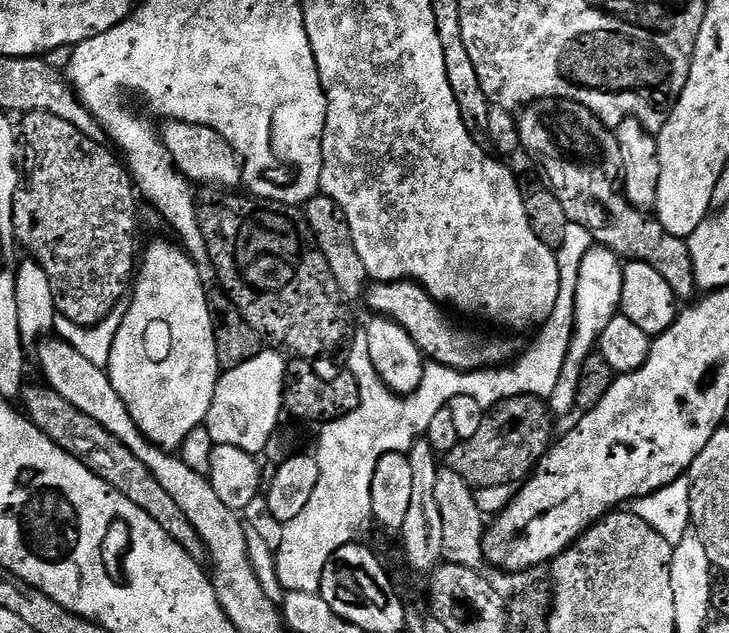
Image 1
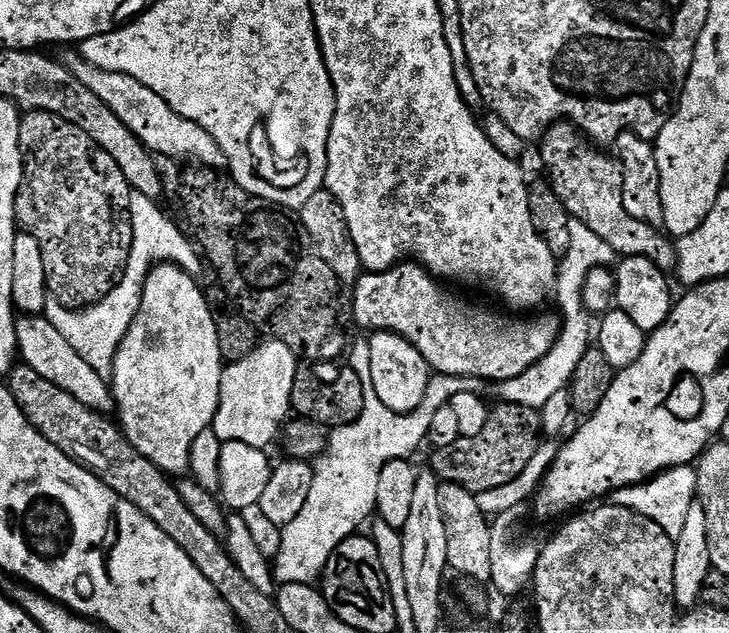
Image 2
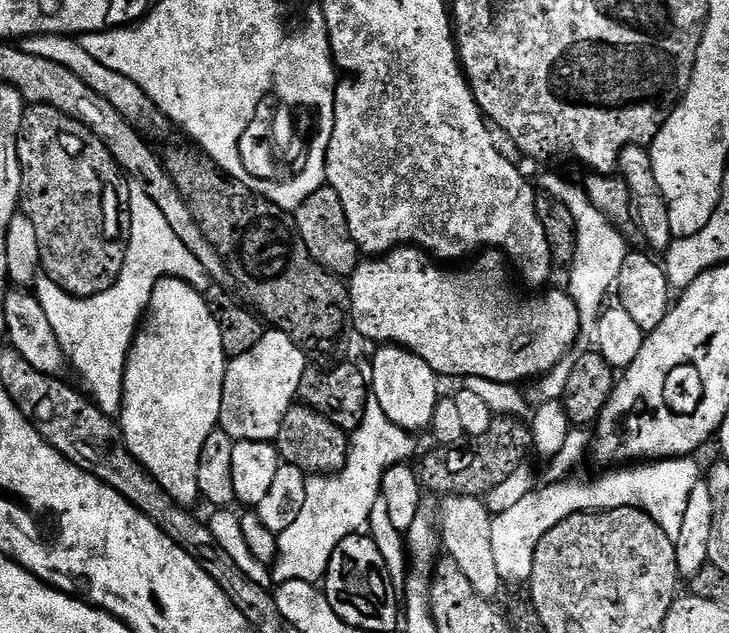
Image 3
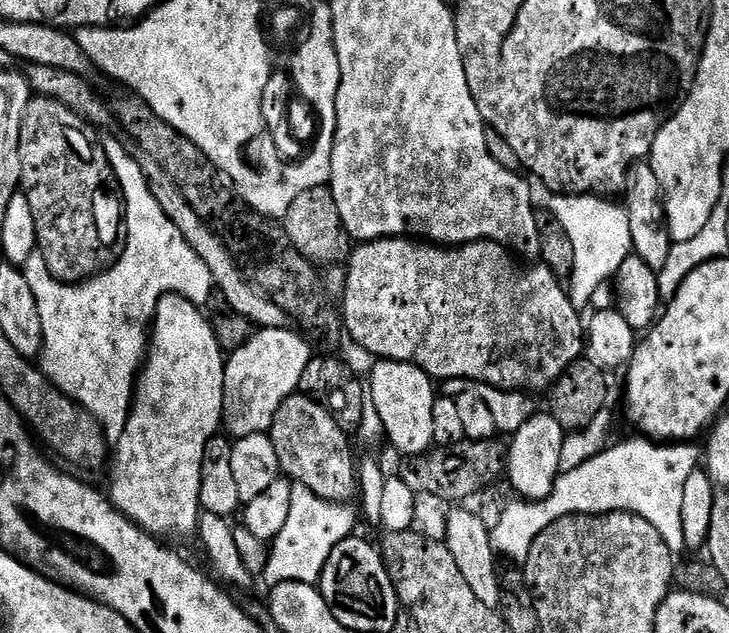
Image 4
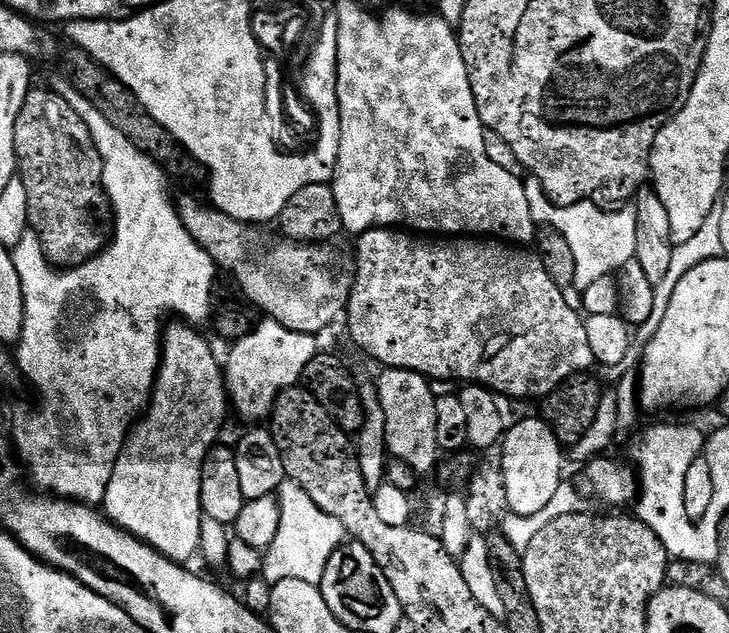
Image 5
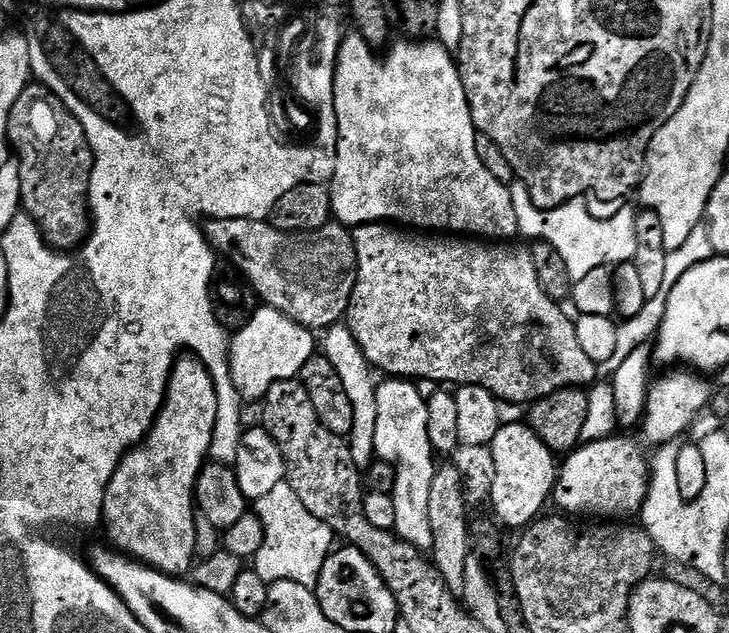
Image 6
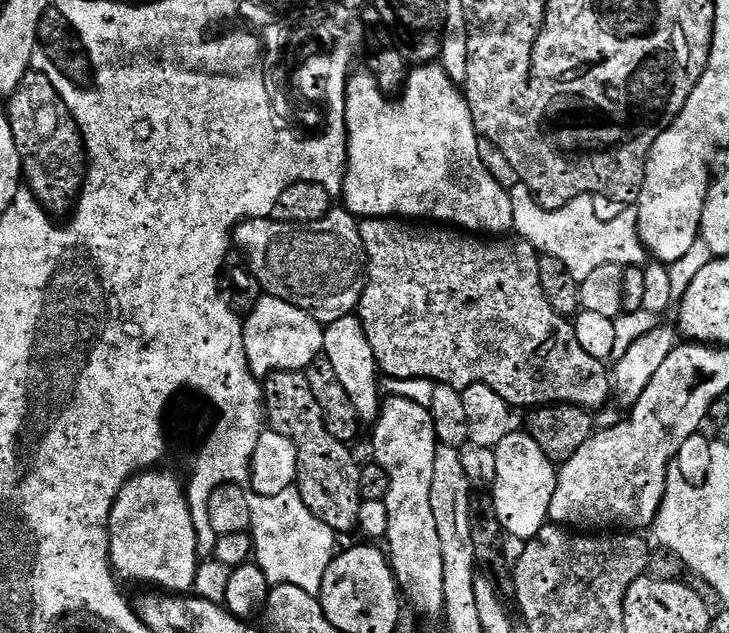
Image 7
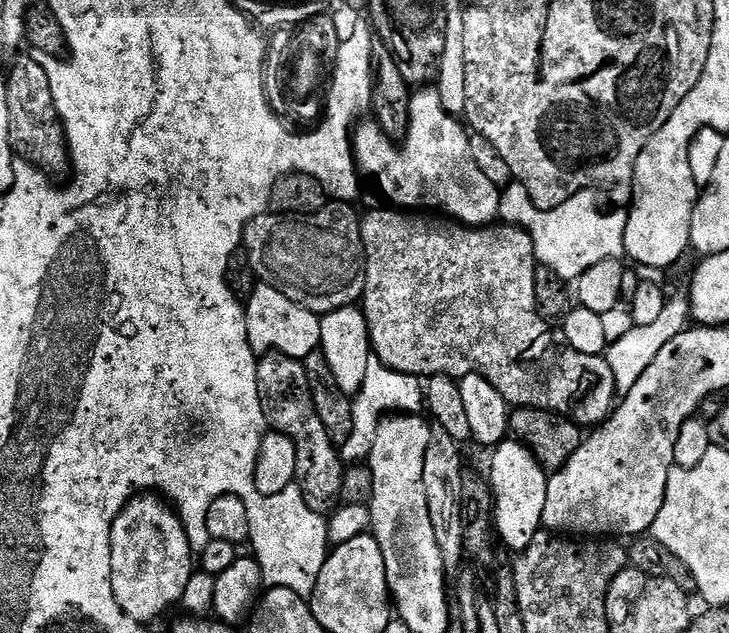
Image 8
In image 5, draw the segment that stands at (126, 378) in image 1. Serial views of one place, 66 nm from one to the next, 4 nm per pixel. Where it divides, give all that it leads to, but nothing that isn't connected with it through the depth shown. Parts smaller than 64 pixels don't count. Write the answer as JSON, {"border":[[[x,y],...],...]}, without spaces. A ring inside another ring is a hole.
{"border":[[[176,322],[172,329],[165,331],[162,336],[162,355],[160,358],[160,370],[156,373],[156,387],[152,390],[152,402],[148,405],[142,419],[133,427],[128,440],[124,444],[122,454],[116,460],[114,470],[110,474],[110,486],[106,486],[106,494],[102,505],[103,515],[118,528],[124,529],[132,536],[137,536],[144,544],[149,544],[155,552],[161,552],[167,560],[177,562],[188,562],[192,555],[200,552],[200,531],[204,512],[200,509],[200,495],[202,494],[202,466],[208,452],[217,443],[216,435],[220,432],[220,423],[224,420],[224,407],[227,409],[230,404],[226,395],[226,376],[222,371],[222,364],[216,361],[212,348],[199,336],[195,327],[184,322]]]}

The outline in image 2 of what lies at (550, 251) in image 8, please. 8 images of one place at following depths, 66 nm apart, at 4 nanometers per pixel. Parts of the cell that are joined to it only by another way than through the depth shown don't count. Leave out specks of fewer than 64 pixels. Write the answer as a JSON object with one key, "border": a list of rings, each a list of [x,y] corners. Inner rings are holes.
{"border":[[[573,223],[570,230],[570,250],[559,261],[554,289],[554,296],[555,299],[558,298],[560,306],[558,310],[562,319],[560,336],[550,352],[529,370],[526,370],[525,374],[520,374],[518,378],[499,381],[493,385],[497,401],[528,406],[528,408],[541,411],[555,394],[565,391],[565,388],[571,383],[578,362],[582,360],[582,355],[588,352],[592,342],[590,341],[589,320],[591,317],[584,306],[584,287],[587,284],[587,278],[596,269],[603,269],[605,266],[611,265],[613,260],[614,253],[605,240],[598,238],[598,234],[594,234],[584,224]]]}

